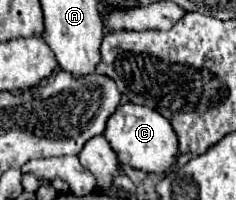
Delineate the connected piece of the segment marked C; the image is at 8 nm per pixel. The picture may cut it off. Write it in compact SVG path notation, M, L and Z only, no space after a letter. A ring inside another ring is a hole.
M132 102L118 106L116 112L108 118L104 138L110 142L122 166L128 164L144 172L166 172L172 166L178 150L176 132L172 130L170 122L164 116L160 116L156 110Z

